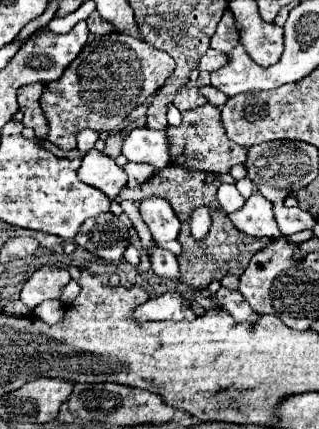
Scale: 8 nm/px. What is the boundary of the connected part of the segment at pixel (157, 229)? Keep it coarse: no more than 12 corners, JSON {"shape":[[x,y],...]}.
{"shape":[[148,197],[139,212],[154,239],[178,237],[180,221],[166,199]]}

